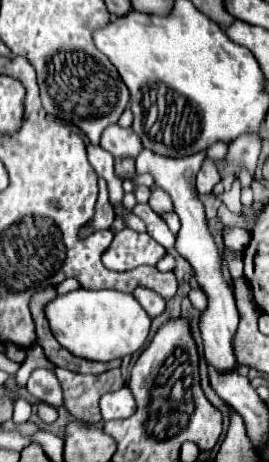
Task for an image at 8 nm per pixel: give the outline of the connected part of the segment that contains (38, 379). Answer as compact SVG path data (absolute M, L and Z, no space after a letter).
M35 370L27 382L27 390L53 406L61 406L63 404L63 396L61 396L61 386L59 380L55 378L53 370Z

